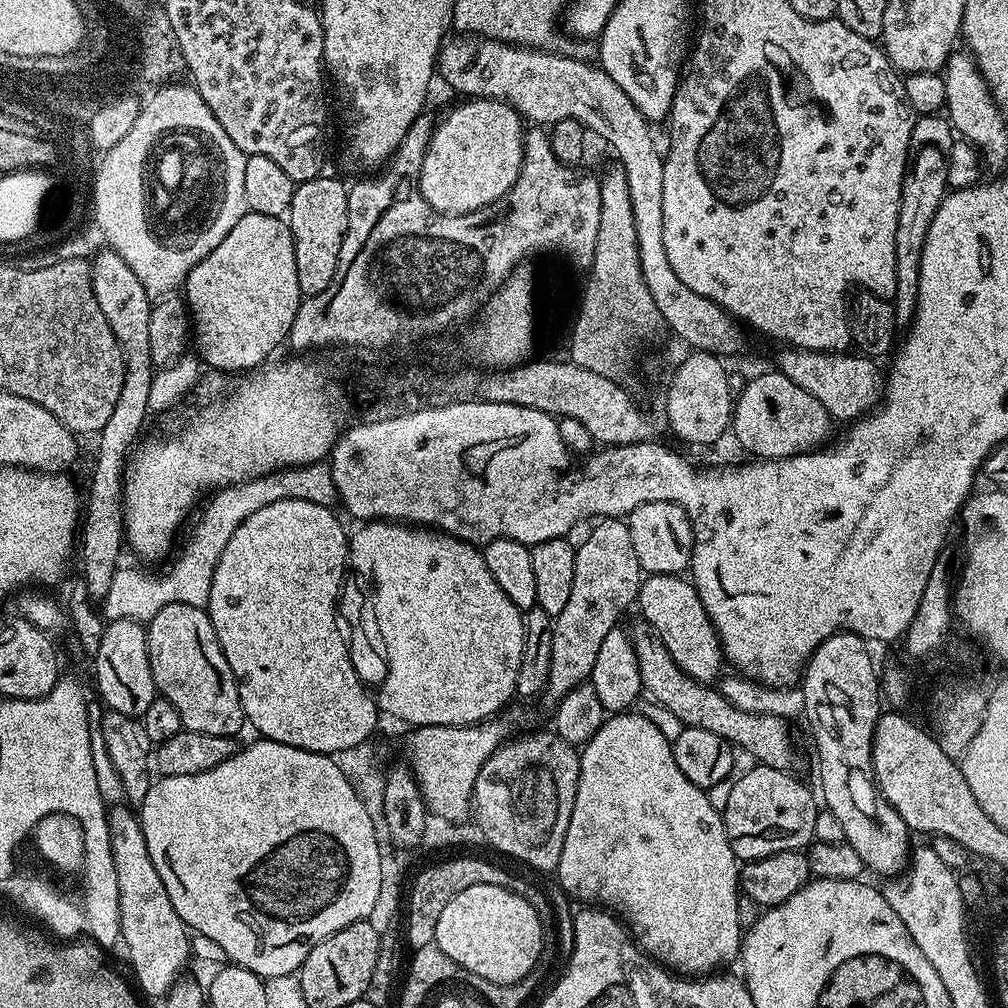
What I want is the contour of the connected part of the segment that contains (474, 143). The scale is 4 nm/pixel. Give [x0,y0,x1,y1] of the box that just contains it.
[420,98,525,216]

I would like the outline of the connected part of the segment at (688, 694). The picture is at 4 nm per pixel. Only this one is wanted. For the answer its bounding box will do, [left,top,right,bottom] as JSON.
[626,618,796,772]

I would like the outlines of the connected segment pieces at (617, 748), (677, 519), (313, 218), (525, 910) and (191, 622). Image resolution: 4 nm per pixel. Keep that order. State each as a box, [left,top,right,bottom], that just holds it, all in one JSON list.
[[554,710,742,974],[626,502,692,576],[286,174,348,298],[434,884,546,984],[146,605,246,737]]

